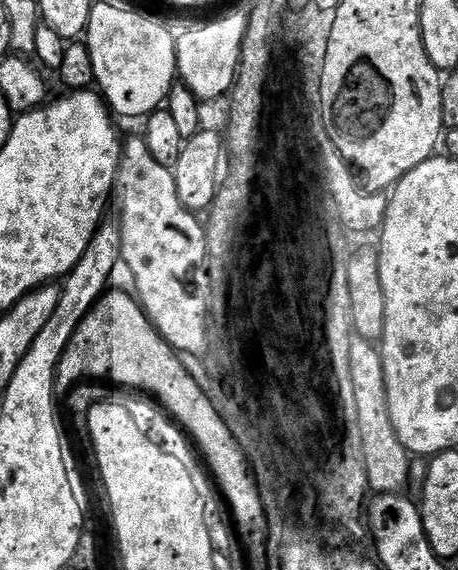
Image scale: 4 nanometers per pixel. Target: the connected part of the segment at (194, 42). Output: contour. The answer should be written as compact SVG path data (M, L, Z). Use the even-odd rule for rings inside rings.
M234 16L231 20L210 20L207 24L194 24L177 33L177 79L185 84L199 102L218 100L227 95L238 76L238 64L242 61L242 43L248 30L246 16Z

